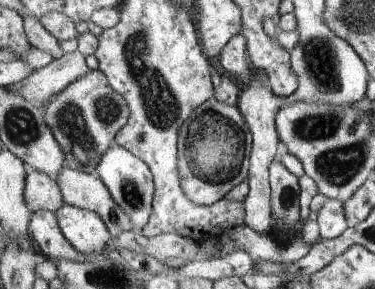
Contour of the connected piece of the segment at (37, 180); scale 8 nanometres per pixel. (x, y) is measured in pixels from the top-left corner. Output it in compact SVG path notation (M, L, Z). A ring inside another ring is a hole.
M26 166L23 196L25 196L27 208L32 215L43 210L49 210L56 214L66 205L57 181L30 166Z

